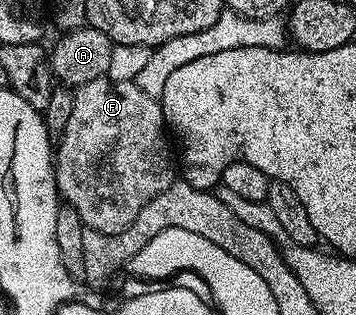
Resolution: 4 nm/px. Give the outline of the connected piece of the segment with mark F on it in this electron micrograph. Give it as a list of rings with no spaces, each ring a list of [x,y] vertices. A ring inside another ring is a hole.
[[[106,76],[78,86],[67,128],[63,128],[55,146],[57,193],[64,205],[78,213],[86,230],[100,234],[123,232],[123,228],[127,228],[131,220],[135,220],[135,216],[139,216],[139,212],[143,212],[143,208],[155,200],[155,196],[171,188],[175,181],[175,154],[169,151],[168,141],[170,139],[167,137],[165,114],[161,111],[160,101],[147,96],[147,92],[143,92],[136,81],[113,82]]]

